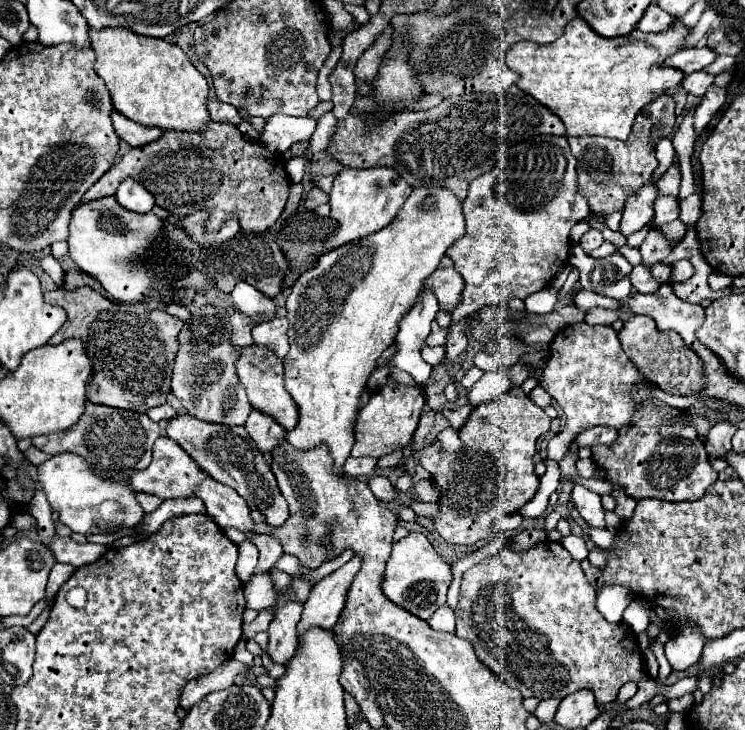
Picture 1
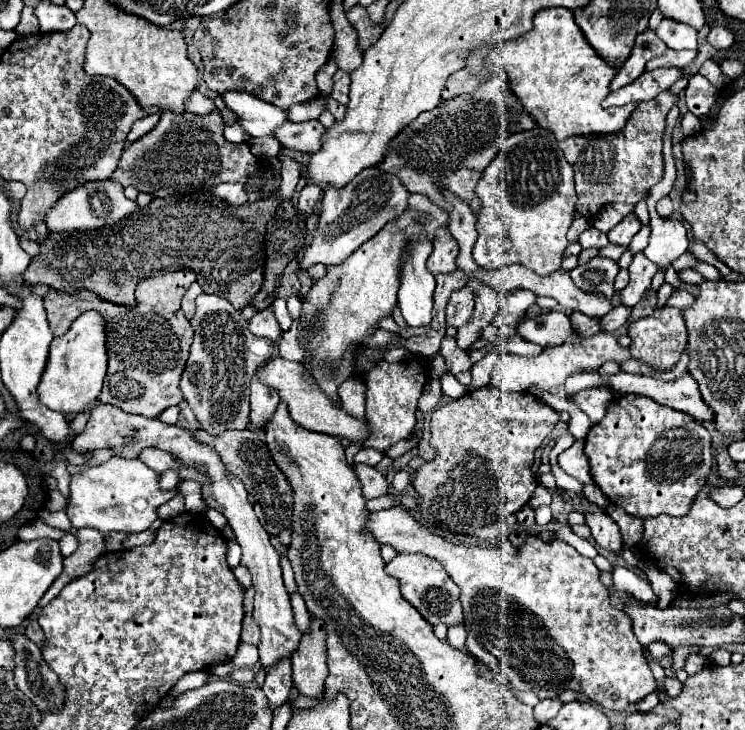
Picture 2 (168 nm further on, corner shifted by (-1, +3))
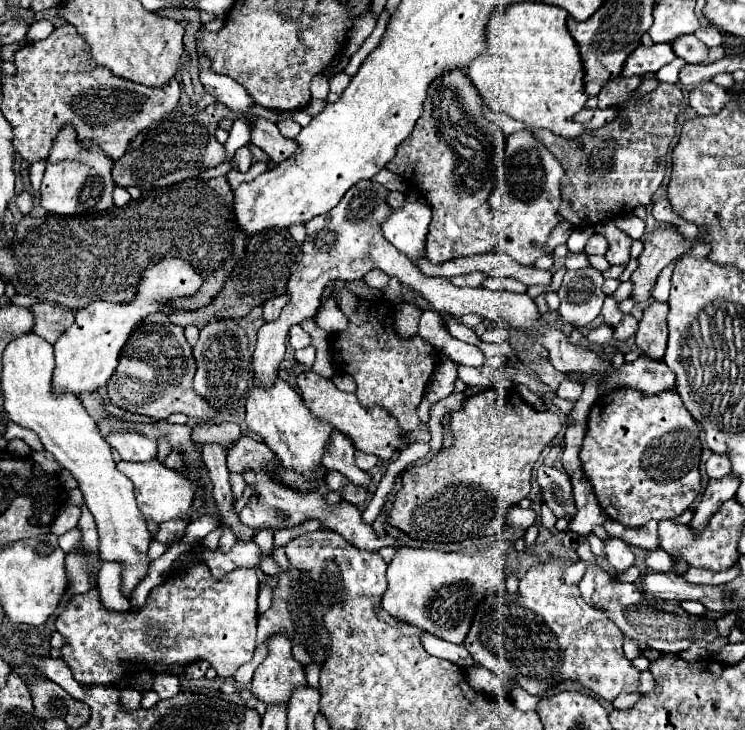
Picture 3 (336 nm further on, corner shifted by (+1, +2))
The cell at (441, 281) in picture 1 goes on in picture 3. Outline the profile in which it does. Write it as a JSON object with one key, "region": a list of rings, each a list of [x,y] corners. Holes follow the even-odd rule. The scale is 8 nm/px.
{"region":[[[451,69],[439,79],[433,81],[429,87],[429,95],[423,103],[423,115],[419,117],[413,133],[409,139],[397,147],[395,157],[387,163],[387,169],[403,175],[403,179],[411,185],[417,185],[417,189],[423,193],[427,203],[431,205],[433,219],[429,225],[425,249],[427,257],[433,263],[449,261],[461,255],[471,255],[471,253],[485,253],[485,251],[495,251],[497,247],[497,237],[491,233],[491,207],[487,203],[495,181],[497,181],[497,167],[501,167],[503,151],[505,151],[505,135],[497,123],[485,119],[483,107],[481,107],[481,97],[477,89],[473,87],[471,79],[467,77],[465,69]]]}

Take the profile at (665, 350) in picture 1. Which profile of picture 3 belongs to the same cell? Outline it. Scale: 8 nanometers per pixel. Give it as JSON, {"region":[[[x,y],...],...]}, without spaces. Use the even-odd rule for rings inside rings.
{"region":[[[653,301],[645,311],[643,319],[639,321],[639,331],[635,335],[637,345],[643,349],[645,355],[653,359],[663,359],[667,347],[667,303]]]}

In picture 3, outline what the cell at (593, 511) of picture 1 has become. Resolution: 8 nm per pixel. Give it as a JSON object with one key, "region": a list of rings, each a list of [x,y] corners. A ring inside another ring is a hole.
{"region":[[[611,537],[609,541],[605,541],[605,553],[607,553],[607,561],[611,563],[611,567],[617,571],[617,573],[623,573],[627,571],[633,561],[635,561],[635,555],[633,551],[629,549],[627,543],[623,543],[621,539],[617,537]]]}

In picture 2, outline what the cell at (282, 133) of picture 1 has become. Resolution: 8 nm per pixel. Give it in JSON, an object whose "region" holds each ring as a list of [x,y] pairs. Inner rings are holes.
{"region":[[[227,92],[223,94],[227,106],[239,116],[237,120],[243,124],[249,136],[275,136],[275,130],[289,122],[287,110],[263,102],[247,92]]]}

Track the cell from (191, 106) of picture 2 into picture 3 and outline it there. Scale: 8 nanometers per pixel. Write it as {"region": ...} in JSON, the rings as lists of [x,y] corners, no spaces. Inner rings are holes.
{"region":[[[69,23],[63,27],[57,27],[47,39],[37,41],[37,43],[29,43],[21,51],[17,51],[15,67],[17,67],[17,75],[3,79],[1,111],[13,127],[15,151],[29,163],[35,163],[39,159],[47,159],[49,147],[53,145],[57,131],[65,123],[71,123],[77,127],[77,135],[81,137],[83,147],[101,145],[101,149],[115,161],[117,157],[121,157],[127,151],[129,141],[137,133],[145,131],[151,123],[155,123],[157,119],[161,119],[163,115],[171,113],[177,107],[179,93],[181,93],[177,79],[169,79],[169,83],[165,87],[145,87],[145,85],[133,83],[129,79],[117,77],[109,69],[107,69],[107,75],[99,75],[101,67],[97,63],[93,63],[91,53],[89,53],[89,45],[81,39],[81,35]]]}

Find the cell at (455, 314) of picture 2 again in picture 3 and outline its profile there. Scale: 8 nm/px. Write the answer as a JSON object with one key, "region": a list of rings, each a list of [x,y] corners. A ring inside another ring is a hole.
{"region":[[[475,271],[475,273],[467,273],[467,275],[457,275],[457,277],[451,277],[449,281],[453,285],[465,285],[465,287],[481,287],[481,281],[485,279],[483,273]]]}

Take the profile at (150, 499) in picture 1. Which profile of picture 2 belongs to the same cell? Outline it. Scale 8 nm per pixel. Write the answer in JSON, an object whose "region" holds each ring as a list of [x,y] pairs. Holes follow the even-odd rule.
{"region":[[[167,470],[162,474],[160,480],[160,488],[162,490],[175,489],[179,483],[177,472],[174,470]]]}

